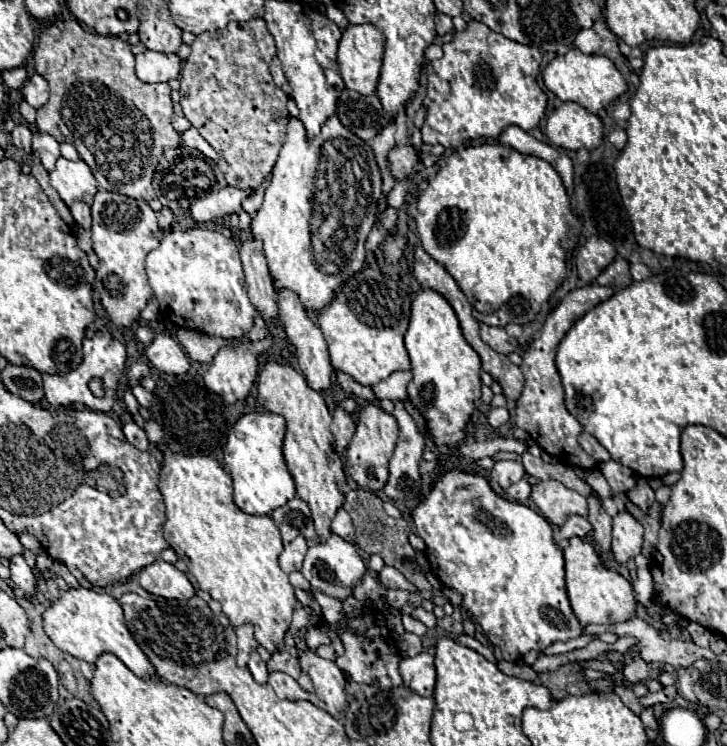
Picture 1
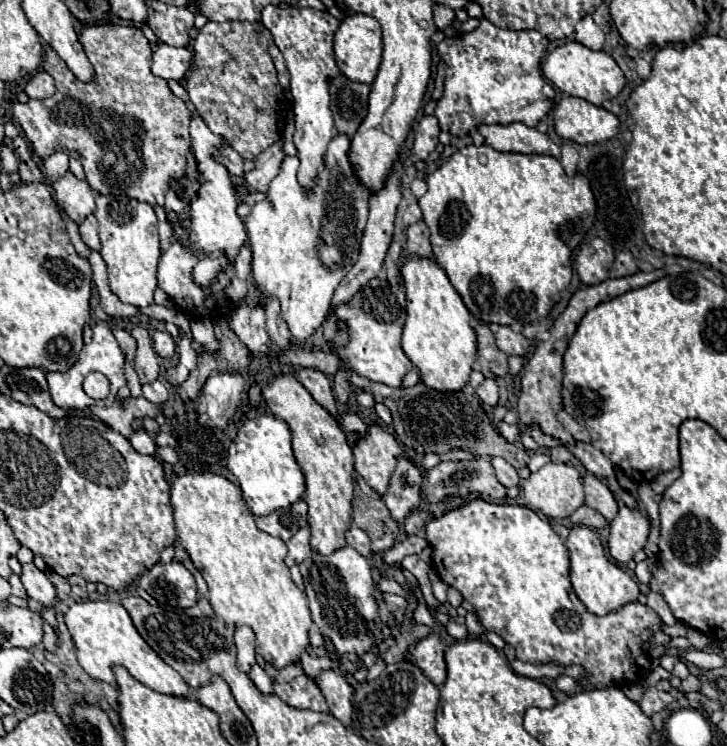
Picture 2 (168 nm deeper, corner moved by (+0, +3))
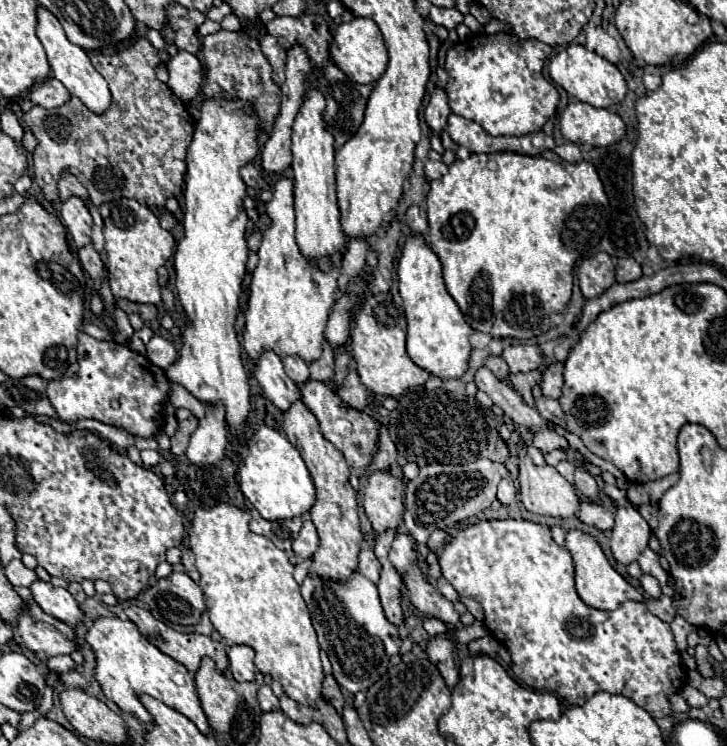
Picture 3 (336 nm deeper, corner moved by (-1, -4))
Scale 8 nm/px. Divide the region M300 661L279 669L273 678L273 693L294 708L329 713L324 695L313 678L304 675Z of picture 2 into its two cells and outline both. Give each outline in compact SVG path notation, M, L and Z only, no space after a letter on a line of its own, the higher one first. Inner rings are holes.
M300 661L293 662L293 664L288 664L284 668L279 669L278 675L273 678L273 681L278 682L289 682L298 676L304 675L304 668L302 668L302 663Z
M298 676L289 682L273 681L273 693L294 708L329 713L324 695L310 676Z

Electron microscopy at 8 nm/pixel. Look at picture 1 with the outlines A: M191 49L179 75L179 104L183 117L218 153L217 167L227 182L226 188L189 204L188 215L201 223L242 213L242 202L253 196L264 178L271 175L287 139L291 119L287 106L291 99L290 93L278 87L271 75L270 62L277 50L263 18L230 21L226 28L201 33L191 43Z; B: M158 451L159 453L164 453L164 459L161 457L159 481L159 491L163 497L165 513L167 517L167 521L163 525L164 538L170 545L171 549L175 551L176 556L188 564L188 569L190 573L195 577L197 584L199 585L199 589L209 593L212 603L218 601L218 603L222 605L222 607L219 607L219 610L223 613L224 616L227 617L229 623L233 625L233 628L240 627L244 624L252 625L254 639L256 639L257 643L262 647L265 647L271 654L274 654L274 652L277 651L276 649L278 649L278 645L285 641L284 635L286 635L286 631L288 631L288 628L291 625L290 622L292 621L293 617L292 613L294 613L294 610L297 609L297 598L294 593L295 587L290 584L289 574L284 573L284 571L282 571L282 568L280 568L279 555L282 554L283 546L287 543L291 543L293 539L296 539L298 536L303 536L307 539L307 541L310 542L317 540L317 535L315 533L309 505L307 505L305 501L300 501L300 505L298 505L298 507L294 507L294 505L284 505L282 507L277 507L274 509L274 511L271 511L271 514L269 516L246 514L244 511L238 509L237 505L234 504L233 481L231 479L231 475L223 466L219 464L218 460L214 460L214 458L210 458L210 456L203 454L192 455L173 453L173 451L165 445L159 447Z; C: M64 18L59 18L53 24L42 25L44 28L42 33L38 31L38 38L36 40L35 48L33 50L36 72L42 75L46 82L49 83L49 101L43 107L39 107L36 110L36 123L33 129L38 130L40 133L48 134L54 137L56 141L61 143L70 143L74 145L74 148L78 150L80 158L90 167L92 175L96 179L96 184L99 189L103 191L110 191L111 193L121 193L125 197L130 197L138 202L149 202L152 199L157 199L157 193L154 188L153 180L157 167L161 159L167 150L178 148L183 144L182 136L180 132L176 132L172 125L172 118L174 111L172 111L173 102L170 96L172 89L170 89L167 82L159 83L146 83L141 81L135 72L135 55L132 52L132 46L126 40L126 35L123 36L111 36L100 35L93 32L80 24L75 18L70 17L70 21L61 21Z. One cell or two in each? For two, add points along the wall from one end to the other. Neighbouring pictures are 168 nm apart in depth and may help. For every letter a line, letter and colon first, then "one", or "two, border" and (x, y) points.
A: two, border (227, 186), (251, 187), (254, 190)
B: two, border (269, 515), (278, 529), (281, 541), (284, 544)
C: one

